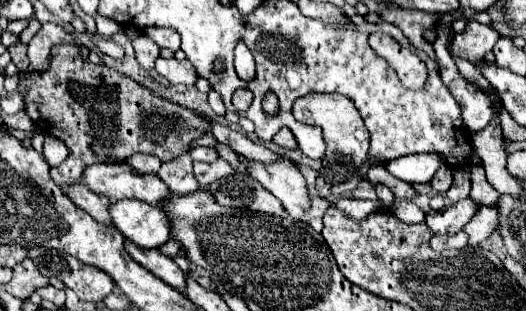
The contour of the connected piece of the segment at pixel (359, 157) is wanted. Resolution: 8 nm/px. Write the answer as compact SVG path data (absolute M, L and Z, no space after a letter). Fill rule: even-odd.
M308 94L294 102L292 114L298 122L322 128L322 138L326 142L326 156L322 158L320 176L316 178L316 190L320 192L320 196L330 196L330 194L338 196L356 190L358 182L362 180L360 166L368 162L370 134L354 102L344 94Z

